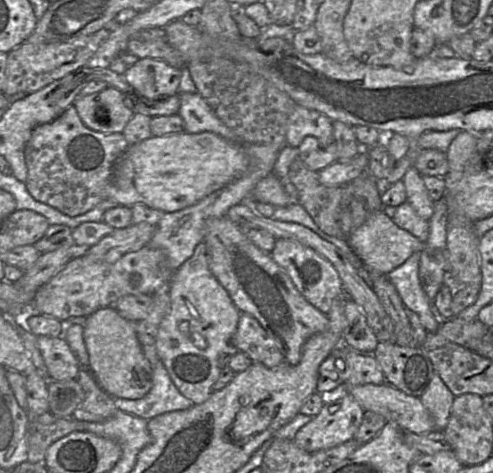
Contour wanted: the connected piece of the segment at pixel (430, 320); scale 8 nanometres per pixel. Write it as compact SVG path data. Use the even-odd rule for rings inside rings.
M420 252L413 253L402 265L390 272L387 277L395 286L403 304L419 316L427 332L436 332L439 323L432 314L432 301L425 293L419 277L420 259Z

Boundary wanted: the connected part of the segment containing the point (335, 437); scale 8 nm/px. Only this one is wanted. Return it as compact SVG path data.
M349 394L323 404L319 414L301 427L293 441L307 451L317 452L338 446L355 437L364 409Z

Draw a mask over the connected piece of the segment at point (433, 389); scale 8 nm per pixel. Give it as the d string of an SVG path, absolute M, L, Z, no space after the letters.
M434 372L420 400L432 416L436 430L443 431L447 426L454 397L441 377Z

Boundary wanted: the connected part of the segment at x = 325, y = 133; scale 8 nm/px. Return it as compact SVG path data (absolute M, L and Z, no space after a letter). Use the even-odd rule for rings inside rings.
M296 104L287 121L287 145L298 148L308 136L315 137L323 145L332 143L332 120L316 110Z

